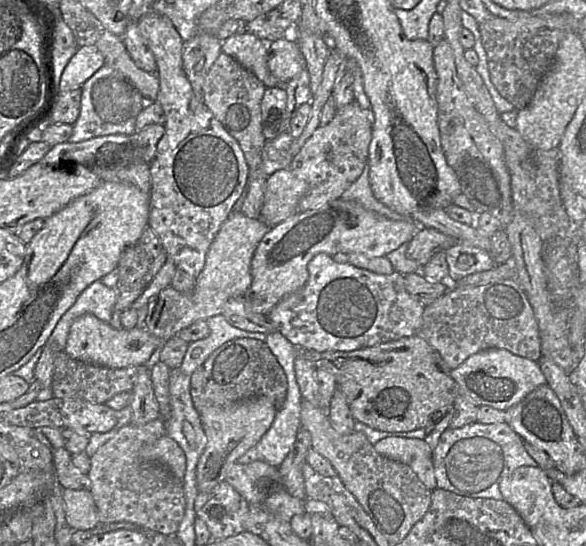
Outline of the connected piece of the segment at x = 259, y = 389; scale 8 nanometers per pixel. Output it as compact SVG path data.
M236 338L227 341L214 350L190 375L190 394L198 412L208 407L229 407L252 397L265 396L275 402L277 413L287 397L287 389L287 376L278 360L264 341L253 338Z

